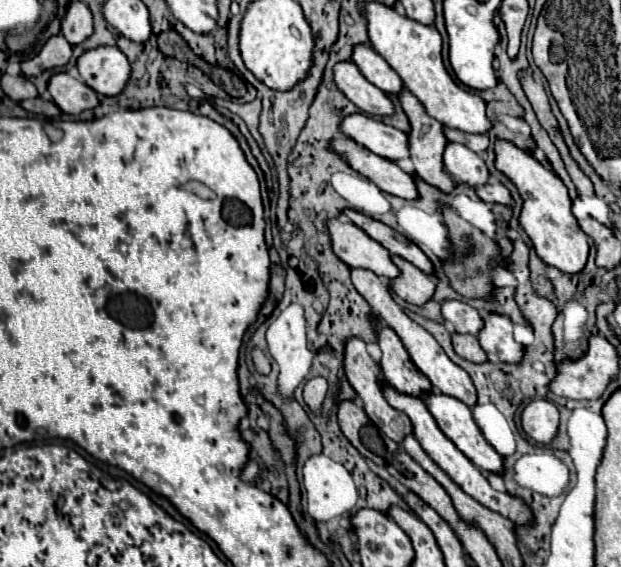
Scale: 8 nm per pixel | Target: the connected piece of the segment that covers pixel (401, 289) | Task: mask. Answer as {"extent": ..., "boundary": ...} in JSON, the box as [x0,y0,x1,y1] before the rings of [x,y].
{"extent":[389,256,435,304],"boundary":[[[393,256],[393,264],[397,264],[399,268],[399,276],[389,280],[393,292],[411,304],[425,304],[435,292],[433,278],[421,272],[411,262],[403,260],[401,256]]]}

